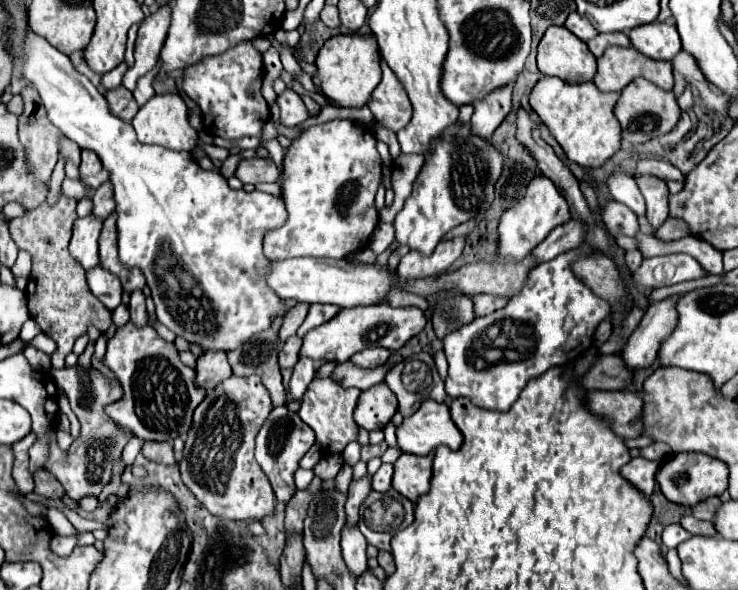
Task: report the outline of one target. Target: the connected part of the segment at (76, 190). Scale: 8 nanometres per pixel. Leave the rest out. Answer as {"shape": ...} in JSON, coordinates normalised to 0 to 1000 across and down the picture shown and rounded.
{"shape":[[[88,300],[88,307],[85,307],[85,331],[88,331],[88,334],[99,334],[99,337],[104,337],[104,341],[121,334],[118,317],[115,317],[110,307],[93,303],[93,300]]]}

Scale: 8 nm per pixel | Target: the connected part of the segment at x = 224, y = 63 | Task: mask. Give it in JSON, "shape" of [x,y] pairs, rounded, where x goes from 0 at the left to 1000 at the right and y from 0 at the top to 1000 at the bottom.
{"shape":[[[327,69],[324,76],[308,83],[308,90],[278,97],[270,110],[256,110],[248,120],[248,154],[270,178],[275,219],[308,239],[354,232],[354,219],[364,205],[364,178],[354,161],[354,141],[354,90],[340,76],[340,69]]]}

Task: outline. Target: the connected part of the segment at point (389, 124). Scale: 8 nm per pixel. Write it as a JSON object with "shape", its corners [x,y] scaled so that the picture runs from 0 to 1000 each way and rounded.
{"shape":[[[516,100],[516,117],[519,117],[519,134],[503,161],[500,185],[519,215],[541,222],[557,202],[557,175],[551,171],[551,158],[541,144],[541,134],[519,100]]]}

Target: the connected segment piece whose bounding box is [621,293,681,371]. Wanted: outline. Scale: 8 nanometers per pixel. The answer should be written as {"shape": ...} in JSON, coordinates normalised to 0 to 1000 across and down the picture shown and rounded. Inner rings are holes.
{"shape":[[[923,497],[879,517],[869,551],[858,561],[841,598],[852,625],[879,622],[890,608],[898,571],[904,571],[904,564],[915,558],[915,544],[920,544],[920,531],[915,531],[915,510],[920,510],[920,503]]]}

